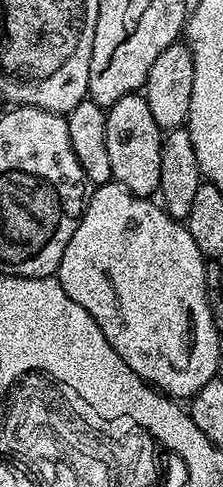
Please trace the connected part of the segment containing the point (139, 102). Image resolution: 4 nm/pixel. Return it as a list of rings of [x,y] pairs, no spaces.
[[[143,93],[122,96],[106,110],[106,153],[110,156],[112,181],[122,184],[139,198],[155,195],[160,189],[162,176],[162,131],[146,104]]]

